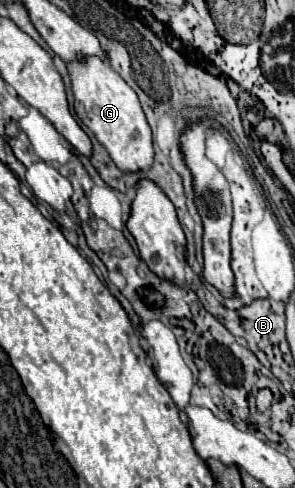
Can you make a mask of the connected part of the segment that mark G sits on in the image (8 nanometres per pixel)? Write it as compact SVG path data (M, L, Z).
M82 56L68 62L66 68L74 94L74 112L82 120L82 124L92 130L96 140L108 150L114 164L124 172L148 168L154 160L152 132L140 108L136 92L100 56Z

